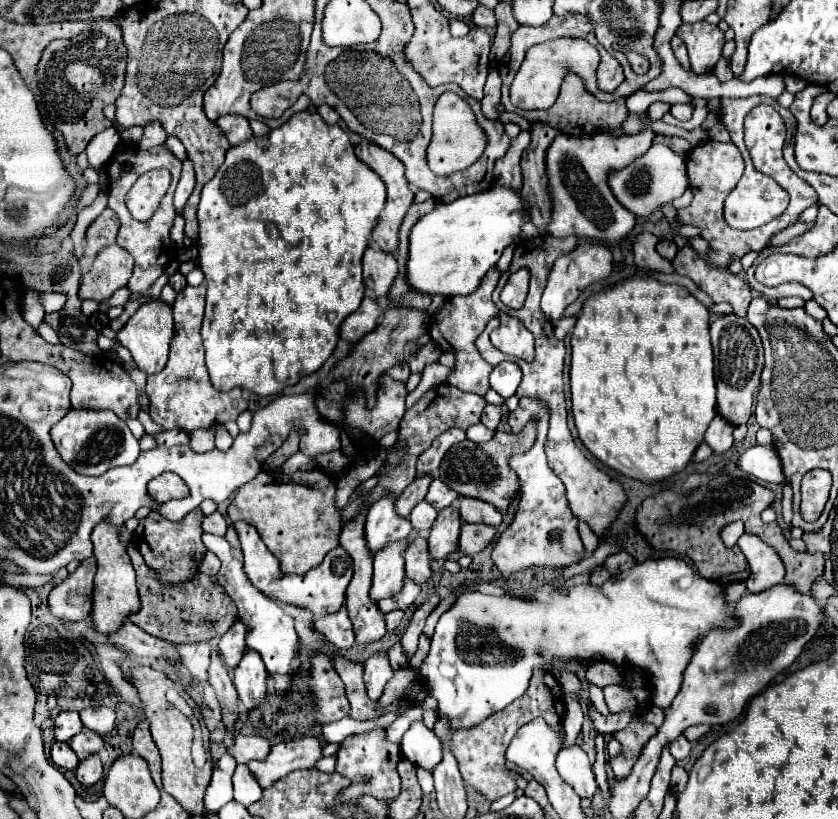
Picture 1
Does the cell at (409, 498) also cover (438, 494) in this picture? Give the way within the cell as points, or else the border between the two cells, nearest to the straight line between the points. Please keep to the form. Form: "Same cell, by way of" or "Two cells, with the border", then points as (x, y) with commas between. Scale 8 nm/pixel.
Two cells, with the border (425, 500), (427, 492), (429, 491), (430, 485), (432, 484), (432, 481), (435, 479), (436, 474)

